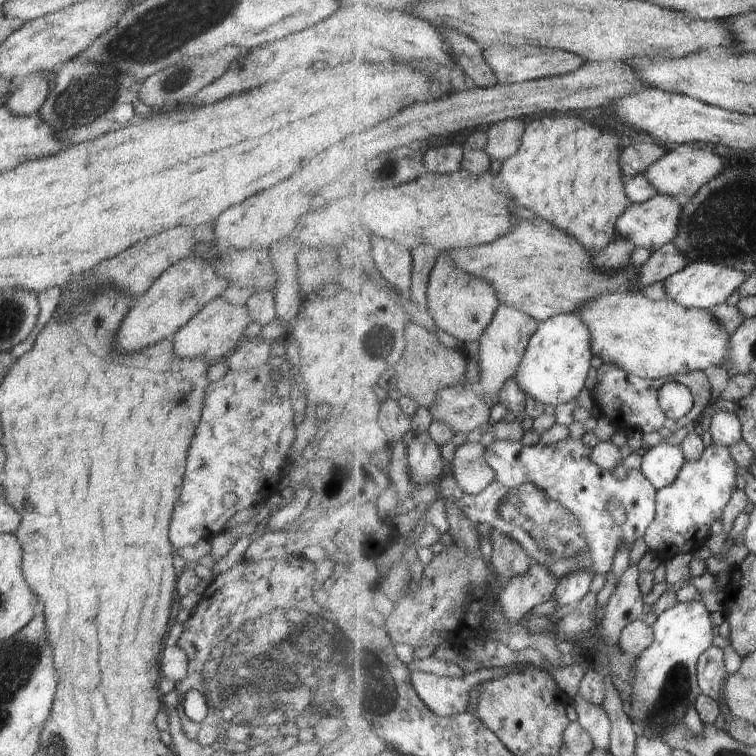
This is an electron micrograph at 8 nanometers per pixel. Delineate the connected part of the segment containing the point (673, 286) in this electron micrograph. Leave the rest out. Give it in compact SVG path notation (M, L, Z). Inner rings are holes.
M710 261L691 262L684 270L665 280L668 298L686 306L700 310L713 310L717 306L736 299L739 288L750 278L746 270L734 266L722 266Z

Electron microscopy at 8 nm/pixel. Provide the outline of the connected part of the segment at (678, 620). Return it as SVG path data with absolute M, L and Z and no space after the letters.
M703 600L679 602L659 615L653 624L656 640L636 662L634 698L632 710L629 711L638 736L660 740L672 724L685 720L690 706L696 706L696 701L703 694L699 683L699 660L704 652L714 646L714 636L717 635L711 613Z

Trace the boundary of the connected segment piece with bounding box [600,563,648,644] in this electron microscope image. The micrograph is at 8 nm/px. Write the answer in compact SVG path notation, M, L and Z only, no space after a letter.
M632 564L622 576L617 589L612 593L604 610L600 632L608 640L620 644L625 628L637 620L642 620L648 600L642 592L639 582L642 571L639 564Z

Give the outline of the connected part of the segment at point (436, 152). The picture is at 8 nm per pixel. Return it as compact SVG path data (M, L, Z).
M463 144L432 148L425 153L426 166L436 174L460 172L464 169L465 151Z

